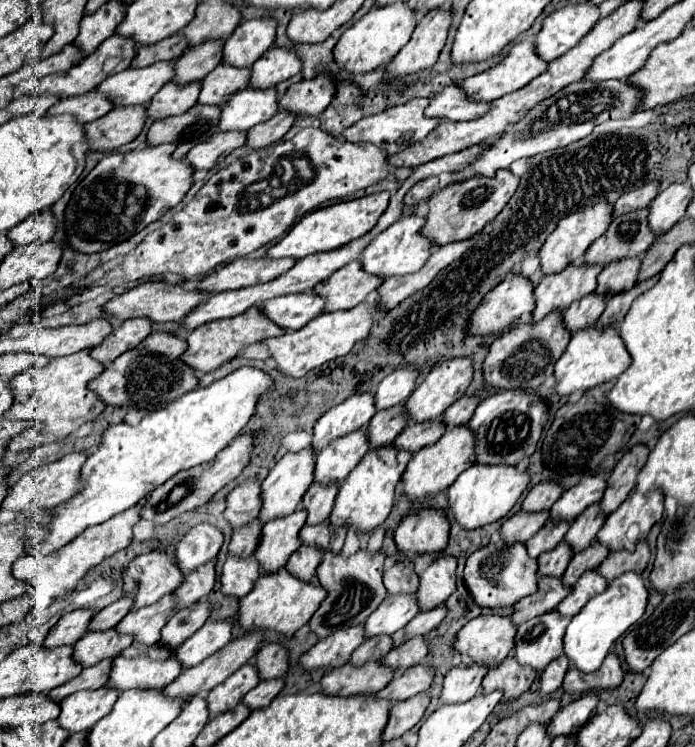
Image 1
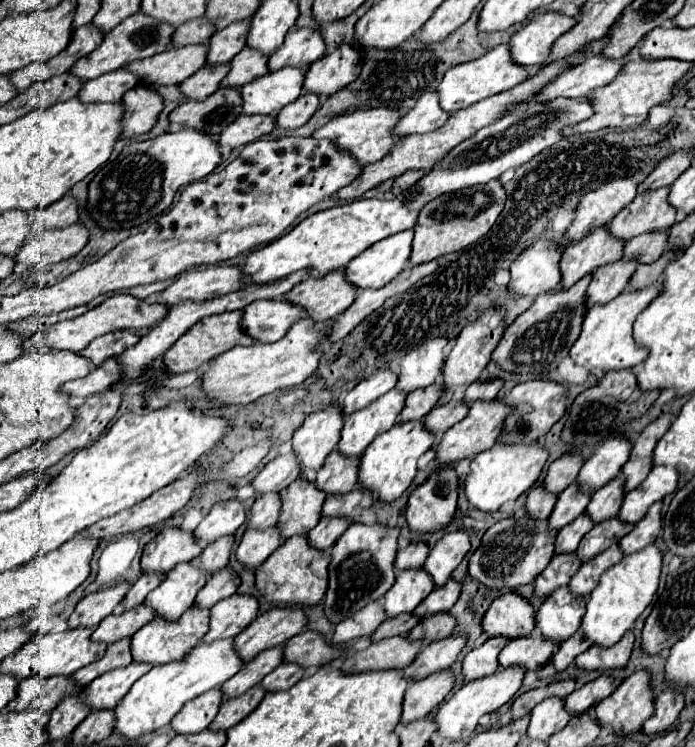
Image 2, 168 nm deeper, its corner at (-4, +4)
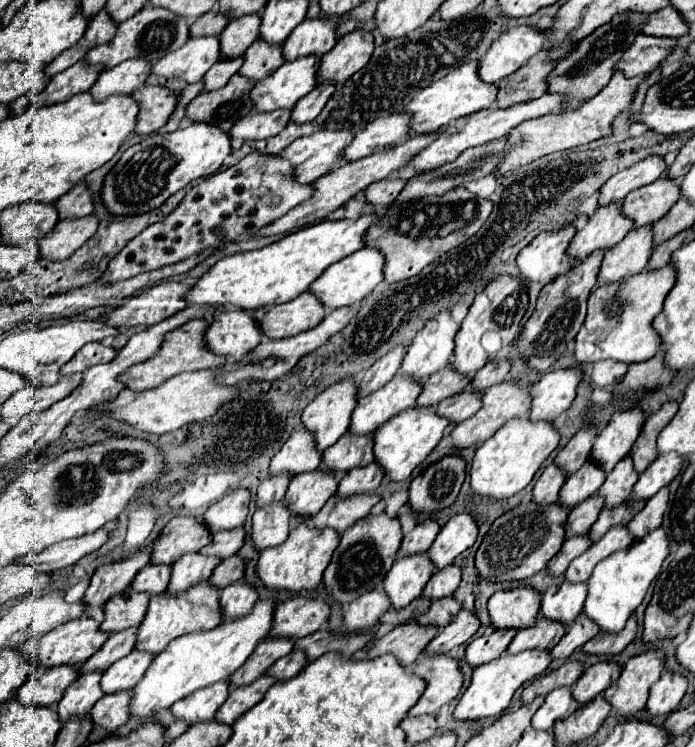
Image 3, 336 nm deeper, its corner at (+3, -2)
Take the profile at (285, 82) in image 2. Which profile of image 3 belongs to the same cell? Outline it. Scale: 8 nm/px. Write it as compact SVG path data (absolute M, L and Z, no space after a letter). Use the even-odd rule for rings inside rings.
M307 55L297 61L283 63L275 73L255 83L251 89L253 109L259 113L271 113L277 109L293 109L295 103L305 97L315 85L315 71L319 57Z

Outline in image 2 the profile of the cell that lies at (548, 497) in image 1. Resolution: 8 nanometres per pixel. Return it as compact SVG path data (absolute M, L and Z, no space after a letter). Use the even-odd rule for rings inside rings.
M564 453L548 467L548 473L544 479L546 489L550 493L562 493L568 485L576 481L582 465L584 465L584 457L580 453Z

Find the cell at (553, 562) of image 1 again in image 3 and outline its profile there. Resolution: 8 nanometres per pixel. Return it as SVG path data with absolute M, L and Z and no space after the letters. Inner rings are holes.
M593 495L587 501L583 501L581 507L575 507L569 513L569 519L567 519L565 539L577 537L577 535L585 535L591 529L591 525L597 521L601 505L603 505L603 499L599 495Z

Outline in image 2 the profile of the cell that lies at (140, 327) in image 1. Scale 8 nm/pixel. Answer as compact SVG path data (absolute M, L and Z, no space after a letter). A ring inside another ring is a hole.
M114 331L114 333L106 333L102 337L96 337L80 355L90 359L96 367L102 365L106 359L120 355L122 351L126 351L128 347L132 347L140 337L132 331Z

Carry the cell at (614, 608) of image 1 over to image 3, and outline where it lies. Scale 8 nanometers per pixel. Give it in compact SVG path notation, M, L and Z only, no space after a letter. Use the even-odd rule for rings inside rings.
M657 529L635 541L631 547L603 559L599 565L595 565L593 575L587 581L589 593L583 607L583 615L597 623L603 633L619 633L625 627L627 619L633 615L633 611L641 605L651 581L659 575L667 555L669 541L663 535L663 529Z

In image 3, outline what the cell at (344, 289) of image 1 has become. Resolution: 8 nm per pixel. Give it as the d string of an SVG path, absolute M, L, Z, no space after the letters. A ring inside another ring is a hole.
M305 291L293 301L281 305L267 305L255 311L255 319L263 327L265 335L273 339L293 337L301 331L313 329L317 323L321 323L323 317L325 307L311 291Z

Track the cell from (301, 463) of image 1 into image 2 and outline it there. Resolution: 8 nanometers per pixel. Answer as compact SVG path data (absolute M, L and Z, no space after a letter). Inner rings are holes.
M332 403L326 409L310 413L302 427L294 433L294 451L298 453L302 471L318 471L324 465L324 459L336 449L338 437L344 425L342 405Z

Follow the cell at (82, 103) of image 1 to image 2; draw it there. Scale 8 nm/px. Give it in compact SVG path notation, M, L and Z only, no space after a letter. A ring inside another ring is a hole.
M116 69L110 71L104 77L96 77L92 81L86 81L84 87L80 89L78 97L88 103L114 103L122 101L124 93L132 87L136 87L140 81L134 77L134 73L126 69Z

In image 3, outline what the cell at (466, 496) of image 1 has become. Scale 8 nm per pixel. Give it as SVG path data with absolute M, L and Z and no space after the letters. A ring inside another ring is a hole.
M527 417L511 419L511 423L503 425L499 433L487 439L481 447L477 447L473 463L471 463L471 489L475 495L483 499L509 499L521 489L525 489L543 461L551 455L551 451L559 445L559 433L549 423L531 423Z

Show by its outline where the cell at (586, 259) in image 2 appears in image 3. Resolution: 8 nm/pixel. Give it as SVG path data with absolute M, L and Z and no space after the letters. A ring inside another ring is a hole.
M619 203L599 207L587 219L587 225L575 233L567 249L567 255L577 265L597 249L607 251L615 247L631 231L631 227L633 227L631 219L623 219L623 215L619 215Z

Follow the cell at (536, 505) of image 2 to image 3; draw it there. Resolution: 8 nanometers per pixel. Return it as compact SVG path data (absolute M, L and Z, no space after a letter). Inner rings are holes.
M549 465L533 487L533 501L541 507L555 503L563 483L565 483L565 475L555 465Z

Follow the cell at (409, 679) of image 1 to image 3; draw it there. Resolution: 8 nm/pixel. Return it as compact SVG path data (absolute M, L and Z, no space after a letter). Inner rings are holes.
M461 609L459 615L427 645L427 655L447 655L455 647L459 647L463 641L467 641L475 631L479 629L479 619L467 611Z

